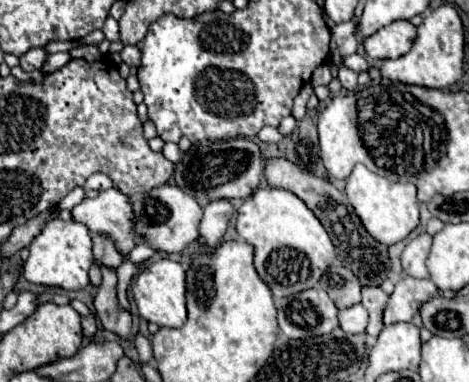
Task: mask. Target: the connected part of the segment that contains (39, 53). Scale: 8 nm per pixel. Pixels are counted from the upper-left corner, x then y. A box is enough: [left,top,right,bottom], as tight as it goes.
[21,47,47,71]

